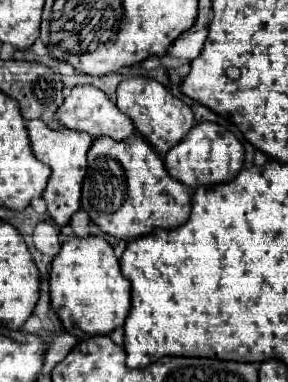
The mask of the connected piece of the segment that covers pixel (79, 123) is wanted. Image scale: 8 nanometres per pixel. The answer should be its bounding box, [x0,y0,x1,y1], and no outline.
[55,85,135,141]

